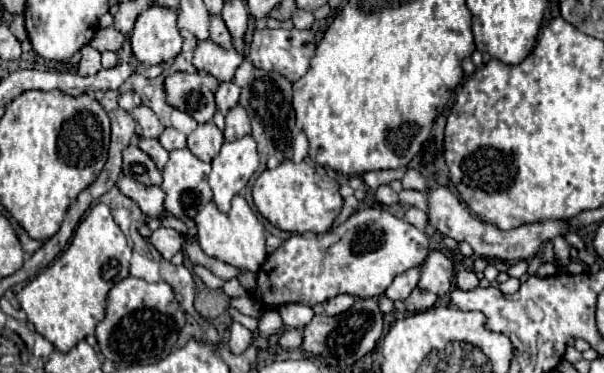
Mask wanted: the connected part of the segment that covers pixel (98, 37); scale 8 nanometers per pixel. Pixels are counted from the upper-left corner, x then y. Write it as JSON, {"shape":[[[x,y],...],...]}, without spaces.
{"shape":[[[109,27],[109,29],[99,29],[95,33],[95,37],[91,39],[91,45],[97,49],[97,51],[119,51],[121,45],[125,41],[125,35],[119,33],[117,29]]]}

